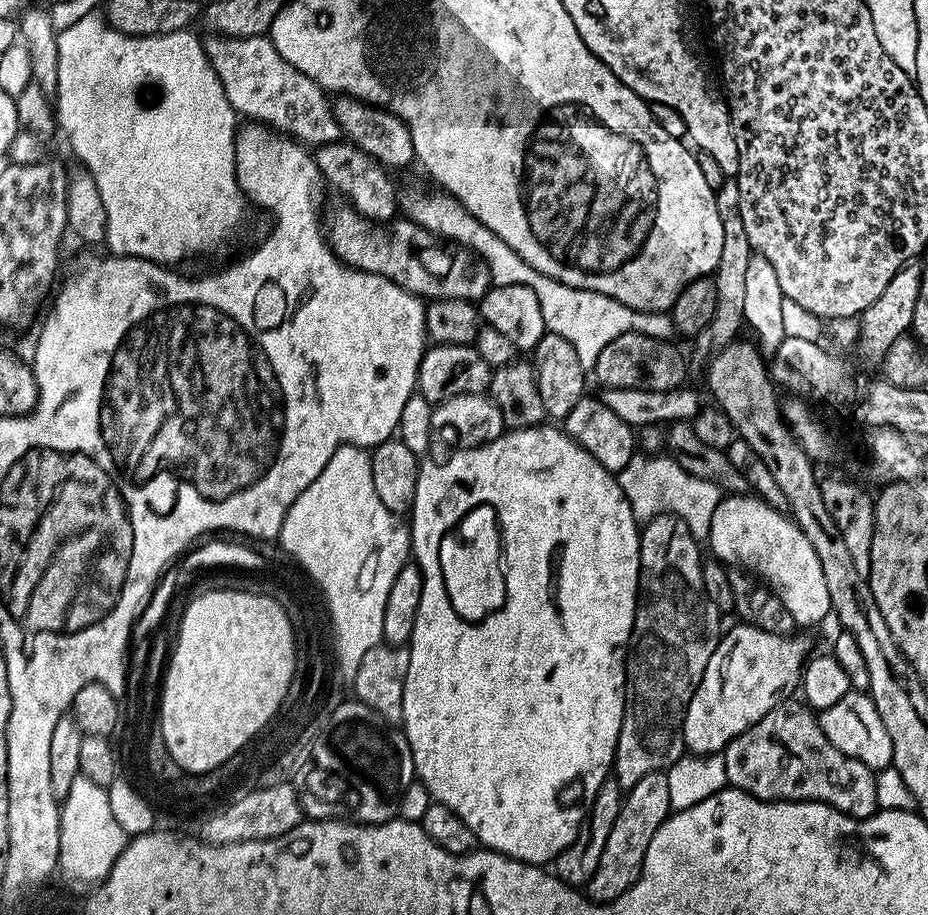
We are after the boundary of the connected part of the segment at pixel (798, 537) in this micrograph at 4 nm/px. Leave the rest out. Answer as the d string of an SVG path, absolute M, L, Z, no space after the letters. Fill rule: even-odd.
M725 495L718 510L714 510L706 544L712 547L711 555L721 564L735 566L763 581L775 596L782 598L782 606L790 610L790 618L801 629L820 624L833 615L826 577L822 575L814 546L810 546L810 538L802 534L791 515L770 507L759 496Z

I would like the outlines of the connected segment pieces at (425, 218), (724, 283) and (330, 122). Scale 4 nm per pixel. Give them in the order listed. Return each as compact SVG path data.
M443 191L412 192L408 201L403 201L402 208L407 219L415 224L421 224L426 230L436 233L441 238L447 238L453 245L469 248L476 252L488 264L492 272L493 285L530 286L534 294L538 294L538 306L542 306L542 318L547 331L558 334L558 338L566 338L570 346L578 353L578 362L582 362L585 370L595 369L598 354L602 354L605 346L610 346L614 338L622 338L622 334L641 332L659 340L672 340L677 335L668 312L639 312L606 294L598 294L590 290L582 290L574 286L566 286L527 264L517 252L510 250L494 230L482 226L474 214L470 214L460 205L459 200L445 194Z
M725 179L724 185L715 189L715 194L718 218L722 221L722 258L714 273L718 290L718 306L714 306L714 318L710 318L710 326L706 326L706 330L702 330L694 338L696 356L701 362L707 361L725 344L731 344L741 335L742 329L745 327L742 305L746 295L746 266L754 254L750 246L750 238L746 238L746 226L742 222L742 210L740 209L742 202L738 195L735 179Z
M217 34L203 41L204 53L214 66L235 111L247 119L265 123L310 148L337 143L342 136L329 95L307 78L282 54L267 35L234 38Z

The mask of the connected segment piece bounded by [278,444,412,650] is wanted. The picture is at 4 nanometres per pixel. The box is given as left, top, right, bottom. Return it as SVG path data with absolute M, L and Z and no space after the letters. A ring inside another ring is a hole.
M341 444L334 458L326 462L326 470L322 470L322 474L318 474L302 494L298 494L282 522L279 547L288 545L311 569L316 580L324 584L324 592L327 592L328 600L332 600L332 615L336 616L340 644L368 644L368 649L374 650L374 646L383 641L382 618L386 615L386 597L402 566L409 563L412 551L409 525L400 520L403 519L397 513L382 506L382 498L378 498L374 490L371 455L353 444Z

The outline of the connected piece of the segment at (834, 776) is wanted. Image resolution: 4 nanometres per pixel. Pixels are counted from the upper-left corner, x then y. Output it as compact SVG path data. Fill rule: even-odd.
M789 698L774 706L770 714L735 736L722 755L729 785L759 800L813 800L815 804L830 806L854 820L864 820L877 811L876 772L830 746L830 738L822 734L817 713L799 699Z

